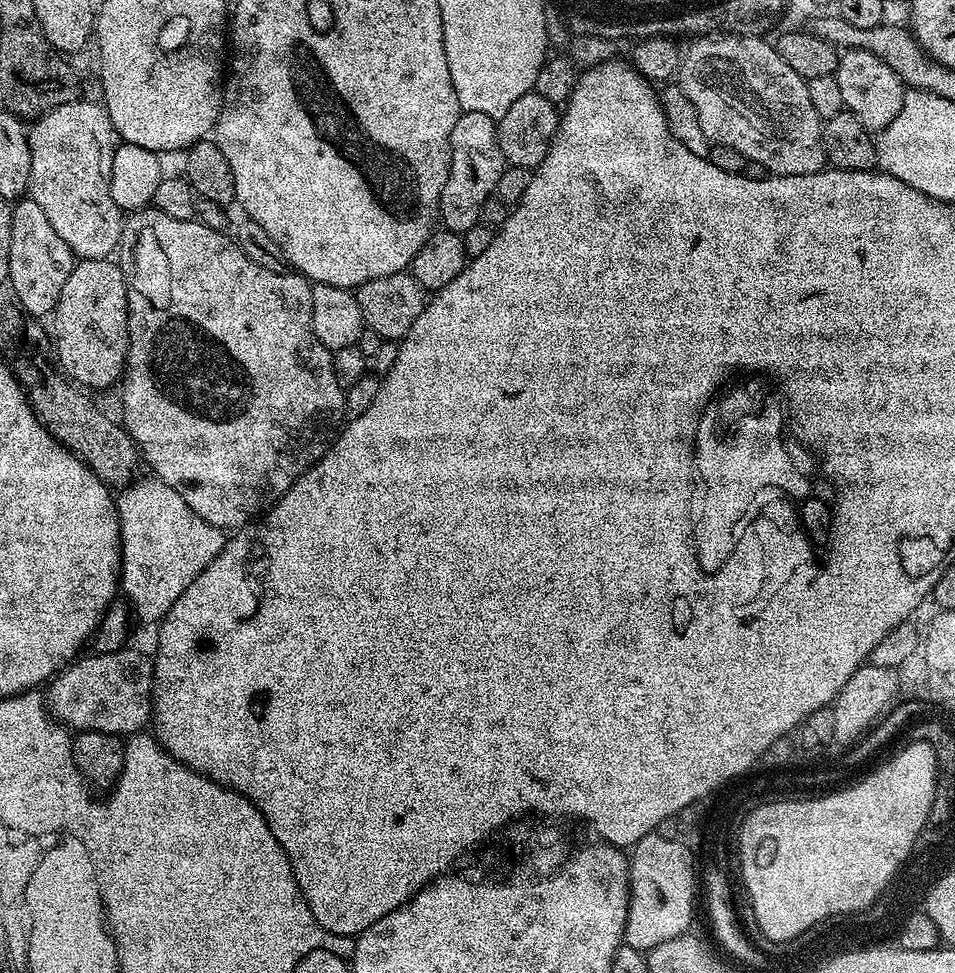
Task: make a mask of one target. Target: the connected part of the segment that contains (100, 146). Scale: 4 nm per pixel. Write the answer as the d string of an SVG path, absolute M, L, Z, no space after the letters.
M81 98L45 112L35 123L28 132L30 199L38 202L38 207L46 213L50 226L54 226L54 230L62 238L62 242L70 246L74 256L80 260L102 260L111 257L111 252L121 243L124 220L114 198L110 198L110 166L114 162L118 137L108 112L99 103L91 104L87 98Z

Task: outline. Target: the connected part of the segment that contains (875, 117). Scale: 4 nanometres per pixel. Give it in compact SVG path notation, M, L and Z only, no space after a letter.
M865 48L841 51L834 75L838 86L842 89L845 109L853 112L862 122L862 126L870 130L879 130L890 126L890 122L898 118L898 110L902 110L906 86L882 58L867 52Z

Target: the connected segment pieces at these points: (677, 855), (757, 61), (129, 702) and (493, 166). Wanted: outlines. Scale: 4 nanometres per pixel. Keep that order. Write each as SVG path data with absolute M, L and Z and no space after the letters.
M651 832L648 836L632 845L628 866L628 913L624 927L624 944L627 947L647 953L648 949L670 938L678 938L689 931L692 924L692 911L696 908L696 890L698 894L698 870L689 867L689 850L680 838L671 840L671 835L659 836Z
M715 34L707 38L693 39L691 41L693 44L686 48L683 53L678 83L683 88L686 98L690 98L690 102L694 102L694 110L698 110L698 122L702 125L702 134L706 134L706 138L712 144L734 146L734 150L738 150L738 154L742 154L745 161L762 162L762 166L766 166L769 173L778 176L797 176L798 174L823 172L826 168L826 161L824 159L824 143L820 140L822 121L820 115L814 110L814 105L810 102L808 81L802 79L798 74L794 74L794 70L790 70L790 66L786 66L786 62L782 62L782 58L777 54L775 47L769 41L767 44L766 41L767 39L759 36L734 36L731 34Z
M123 646L114 653L84 654L73 660L47 689L51 715L77 733L104 732L121 738L147 725L152 719L153 661L130 647Z
M461 111L458 122L454 122L454 130L448 139L450 159L446 186L440 195L438 220L447 231L462 234L470 230L470 226L481 223L482 206L494 195L498 186L498 178L502 178L506 161L498 146L496 137L497 121L486 114Z

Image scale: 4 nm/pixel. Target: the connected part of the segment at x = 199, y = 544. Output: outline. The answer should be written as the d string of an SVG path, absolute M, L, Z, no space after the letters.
M146 476L146 479L140 480L141 478L131 481L128 485L125 485L117 495L116 498L116 510L119 514L119 526L120 526L120 569L121 569L121 593L123 597L129 602L131 609L136 612L142 620L153 620L158 622L164 618L166 613L169 612L170 606L174 604L182 596L182 592L186 590L195 578L218 556L221 550L224 548L226 543L225 533L216 527L210 526L205 522L204 519L198 517L194 510L191 510L190 506L186 505L185 499L182 498L176 490L166 486L164 482L158 480L153 476Z

